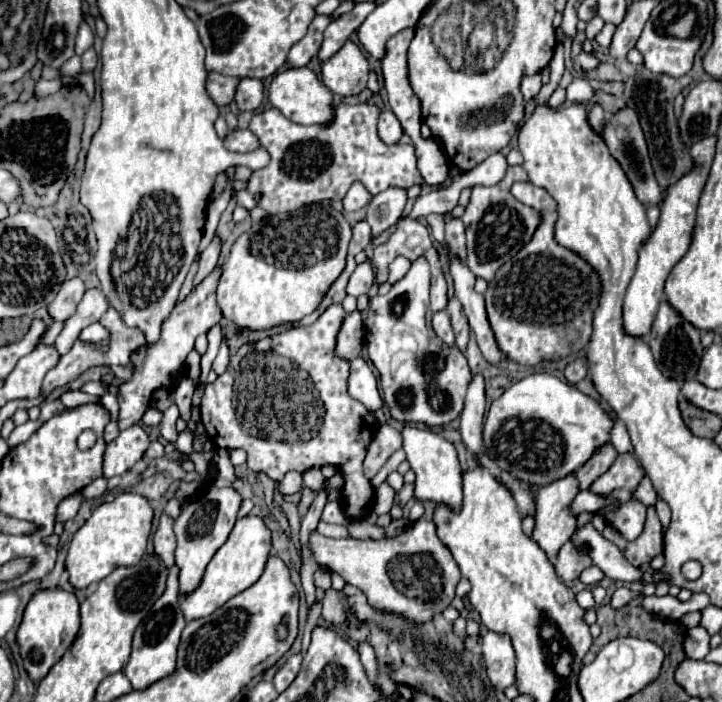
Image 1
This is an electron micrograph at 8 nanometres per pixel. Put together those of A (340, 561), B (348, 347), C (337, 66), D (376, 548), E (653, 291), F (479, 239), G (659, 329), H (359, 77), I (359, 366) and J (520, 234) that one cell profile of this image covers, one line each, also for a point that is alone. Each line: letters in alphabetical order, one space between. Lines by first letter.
A D
B
C H
E
F J
G
I

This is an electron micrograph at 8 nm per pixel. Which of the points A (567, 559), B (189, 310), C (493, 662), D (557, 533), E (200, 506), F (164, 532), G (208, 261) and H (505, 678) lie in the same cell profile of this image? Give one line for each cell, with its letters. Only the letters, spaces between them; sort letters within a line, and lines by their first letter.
A
B
C H
D
E
F
G

